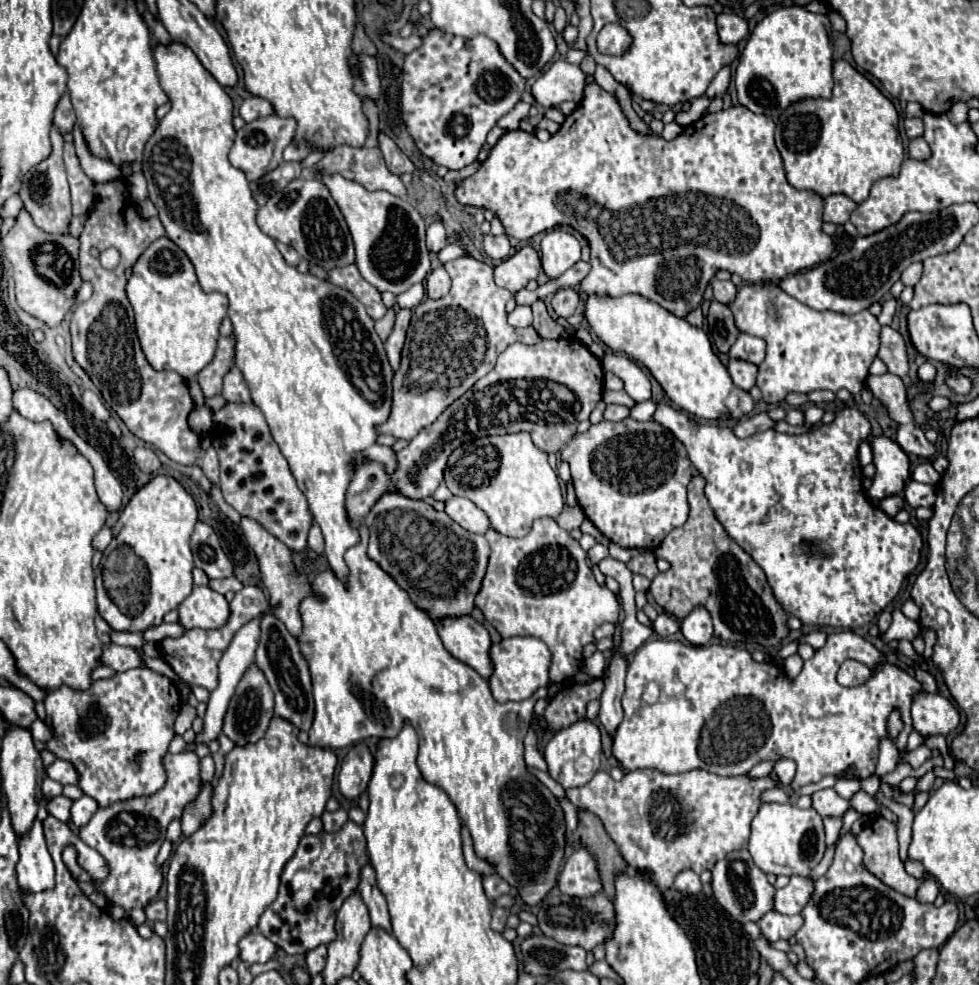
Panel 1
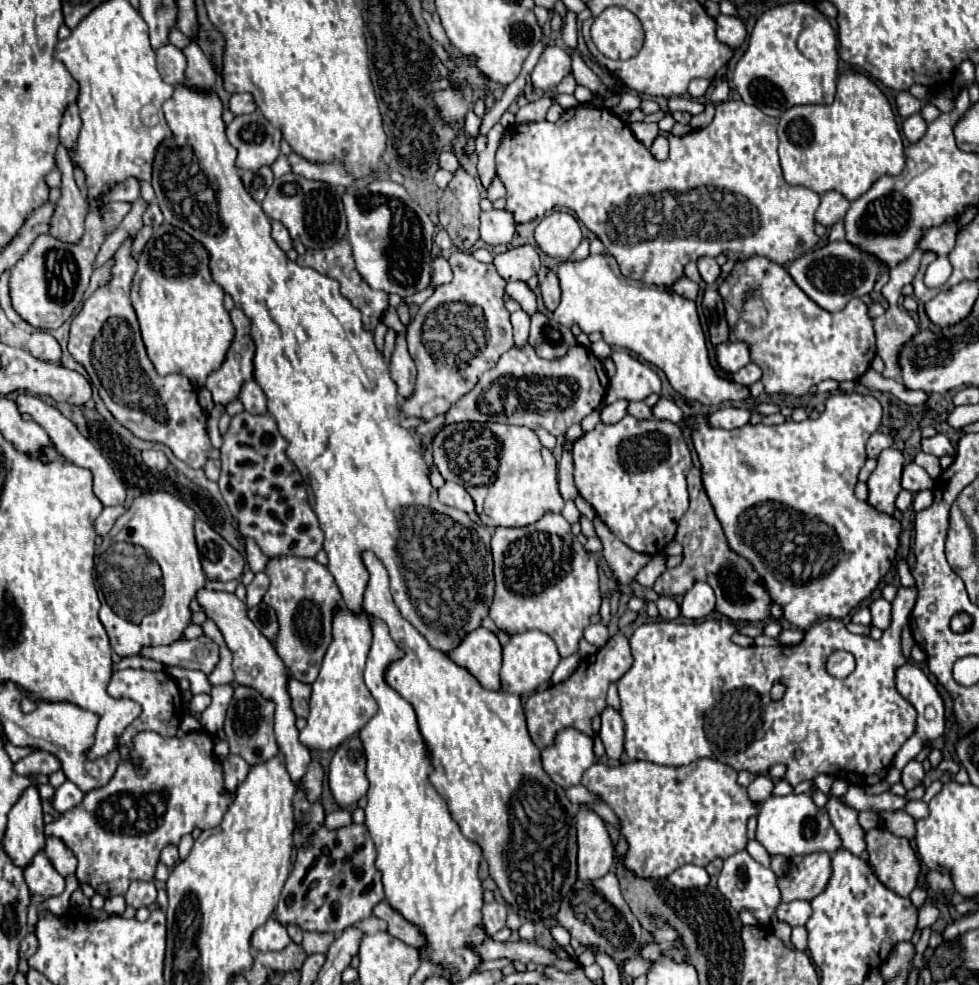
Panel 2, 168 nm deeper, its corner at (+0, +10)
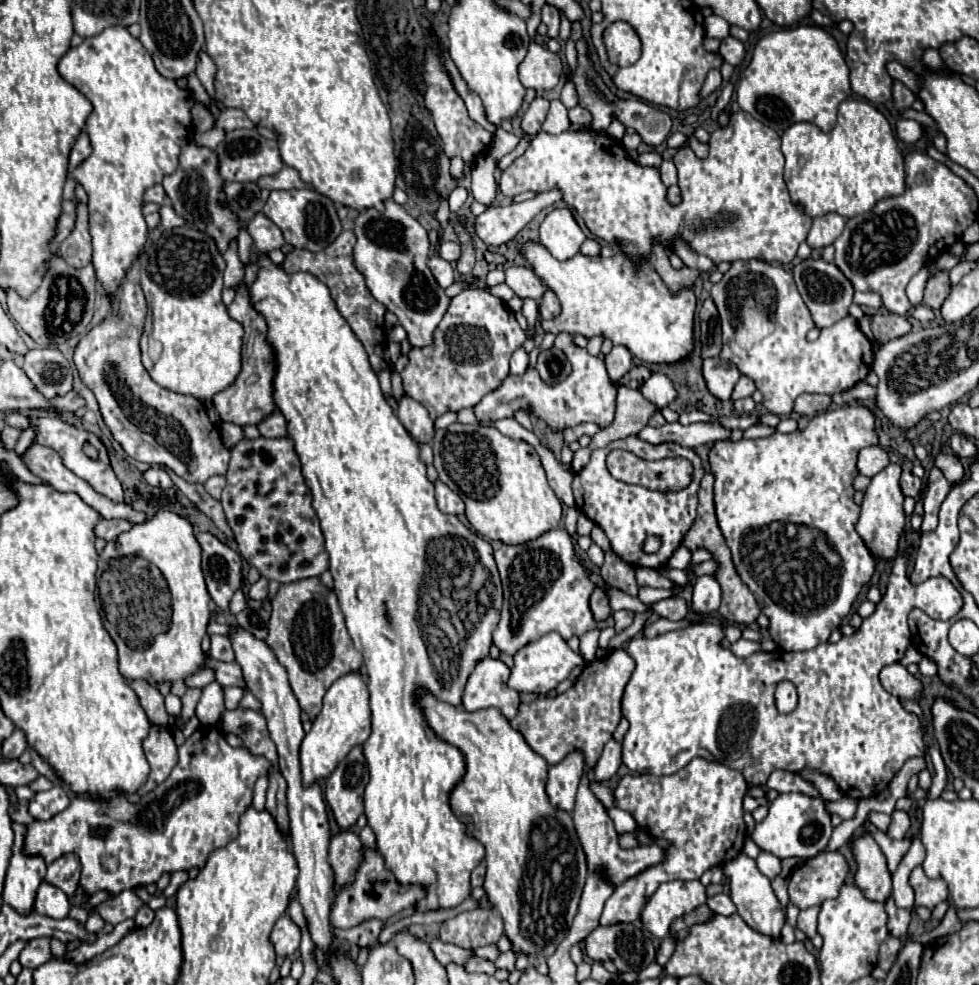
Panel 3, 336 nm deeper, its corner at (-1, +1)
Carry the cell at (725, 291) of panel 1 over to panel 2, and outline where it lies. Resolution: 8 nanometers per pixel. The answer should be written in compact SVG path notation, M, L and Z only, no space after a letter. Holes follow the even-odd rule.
M699 257L697 267L699 267L699 273L701 273L705 283L715 283L715 279L721 273L721 269L719 269L719 265L717 265L717 261L713 257Z

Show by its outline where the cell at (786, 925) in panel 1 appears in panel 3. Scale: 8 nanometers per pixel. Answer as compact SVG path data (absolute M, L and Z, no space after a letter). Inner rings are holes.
M814 906L814 908L808 908L808 910L802 910L800 914L798 914L798 928L808 936L808 938L812 938L814 934L816 934L816 918L818 918L818 906Z

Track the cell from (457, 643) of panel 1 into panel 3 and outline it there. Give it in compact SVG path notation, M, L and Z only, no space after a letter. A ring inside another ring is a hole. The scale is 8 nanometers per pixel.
M490 656L482 658L478 666L474 666L462 694L462 706L468 712L480 708L498 708L508 720L512 720L518 712L520 698L518 692L508 688L506 680L510 676L510 668L502 660L494 660Z

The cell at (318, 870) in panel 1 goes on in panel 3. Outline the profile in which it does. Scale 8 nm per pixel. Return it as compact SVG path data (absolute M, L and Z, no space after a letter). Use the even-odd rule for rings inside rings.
M362 846L362 860L358 864L358 870L354 874L354 880L346 886L334 884L334 902L330 908L330 926L332 928L354 928L366 920L378 918L388 920L390 916L398 914L404 908L412 908L416 900L424 896L424 890L420 886L400 886L392 872L384 868L384 858L370 846Z

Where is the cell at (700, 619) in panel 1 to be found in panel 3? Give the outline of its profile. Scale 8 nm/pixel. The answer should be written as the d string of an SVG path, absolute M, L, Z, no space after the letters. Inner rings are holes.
M702 576L694 582L692 594L692 612L700 616L710 616L720 606L720 586L714 576Z

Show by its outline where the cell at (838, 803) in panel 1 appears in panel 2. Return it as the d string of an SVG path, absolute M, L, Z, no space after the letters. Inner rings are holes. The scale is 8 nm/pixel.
M835 779L831 785L831 797L827 803L827 813L831 817L831 825L837 829L843 841L843 849L851 851L859 859L863 859L869 865L869 853L867 853L867 843L865 843L865 829L857 821L857 811L845 807L839 797L847 791L847 781Z

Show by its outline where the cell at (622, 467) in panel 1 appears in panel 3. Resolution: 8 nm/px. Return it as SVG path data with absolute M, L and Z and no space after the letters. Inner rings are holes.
M630 436L624 440L616 440L610 442L606 448L598 448L592 452L590 462L578 472L574 474L574 482L572 482L572 490L574 490L574 498L576 498L576 506L594 522L598 524L610 544L612 550L628 564L632 566L646 566L646 568L660 568L664 566L672 552L682 544L684 534L688 532L688 528L692 526L694 518L696 518L696 506L698 506L698 484L702 478L704 470L700 464L700 458L690 450L684 448L676 442L662 442L662 444L650 444L650 442L642 442L642 438L638 436ZM620 448L620 450L628 450L632 454L636 454L638 458L650 458L650 460L662 460L662 458L676 458L682 456L686 460L692 462L694 466L694 476L692 482L682 490L682 492L652 492L648 488L636 486L636 484L624 484L616 478L612 478L612 474L606 470L606 456L610 454L610 450ZM648 536L658 536L660 538L660 548L654 554L644 552L644 542Z

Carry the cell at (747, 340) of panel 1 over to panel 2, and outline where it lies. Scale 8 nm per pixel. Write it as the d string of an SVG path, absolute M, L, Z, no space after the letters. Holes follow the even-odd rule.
M741 341L721 343L715 347L715 359L723 371L733 375L751 361L751 353L747 345L741 345Z

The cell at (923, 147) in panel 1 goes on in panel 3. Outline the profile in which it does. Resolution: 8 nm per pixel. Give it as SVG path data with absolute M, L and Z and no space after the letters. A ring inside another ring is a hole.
M898 120L896 124L896 134L902 142L914 144L922 138L922 126L916 120Z

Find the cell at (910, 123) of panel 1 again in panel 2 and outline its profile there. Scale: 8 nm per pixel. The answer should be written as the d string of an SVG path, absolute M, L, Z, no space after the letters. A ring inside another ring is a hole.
M901 91L897 97L895 97L895 103L897 103L897 111L899 115L905 119L913 113L919 113L921 111L921 101L915 99L909 91Z

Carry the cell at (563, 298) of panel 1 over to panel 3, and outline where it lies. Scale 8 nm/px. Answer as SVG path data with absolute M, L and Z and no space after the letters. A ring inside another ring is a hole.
M546 290L540 300L540 316L544 320L550 320L550 318L556 318L558 314L560 314L560 302L552 290Z

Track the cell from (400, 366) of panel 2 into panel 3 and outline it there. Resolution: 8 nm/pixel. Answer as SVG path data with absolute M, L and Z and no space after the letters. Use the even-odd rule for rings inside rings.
M404 394L402 400L400 400L398 420L404 424L404 428L418 442L430 442L432 440L434 424L432 424L432 420L428 416L428 410L420 402L416 402L414 398L410 398L408 394Z

